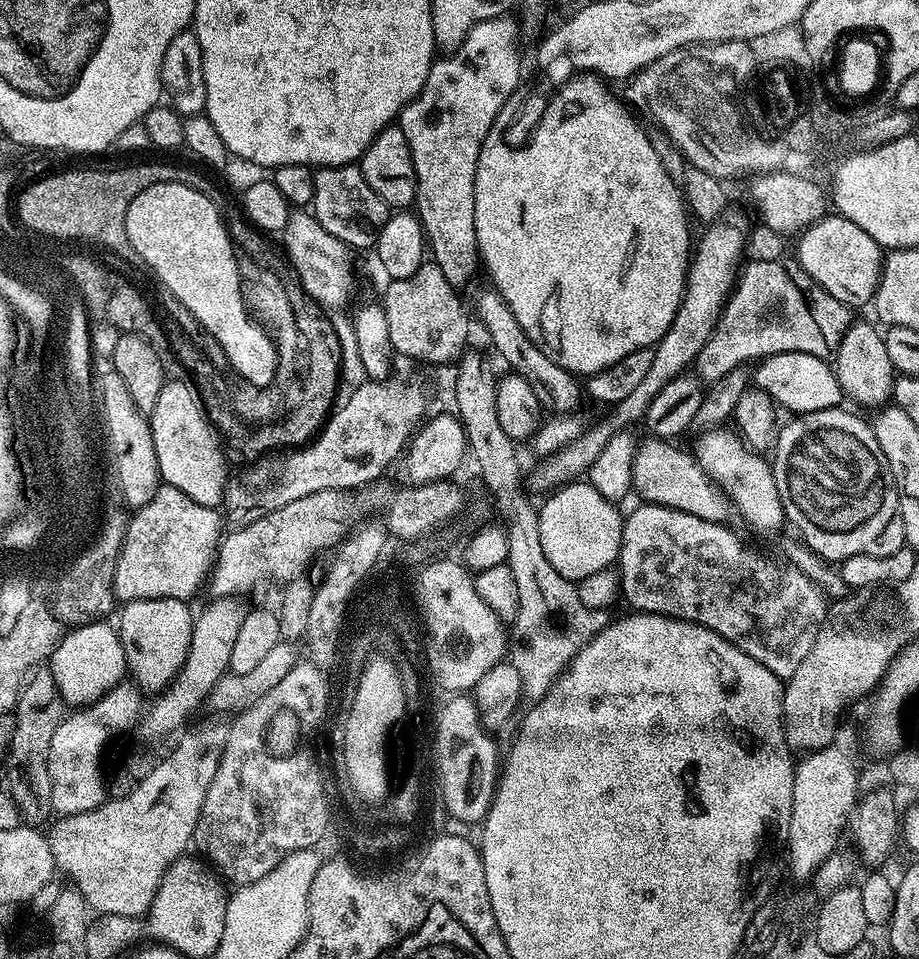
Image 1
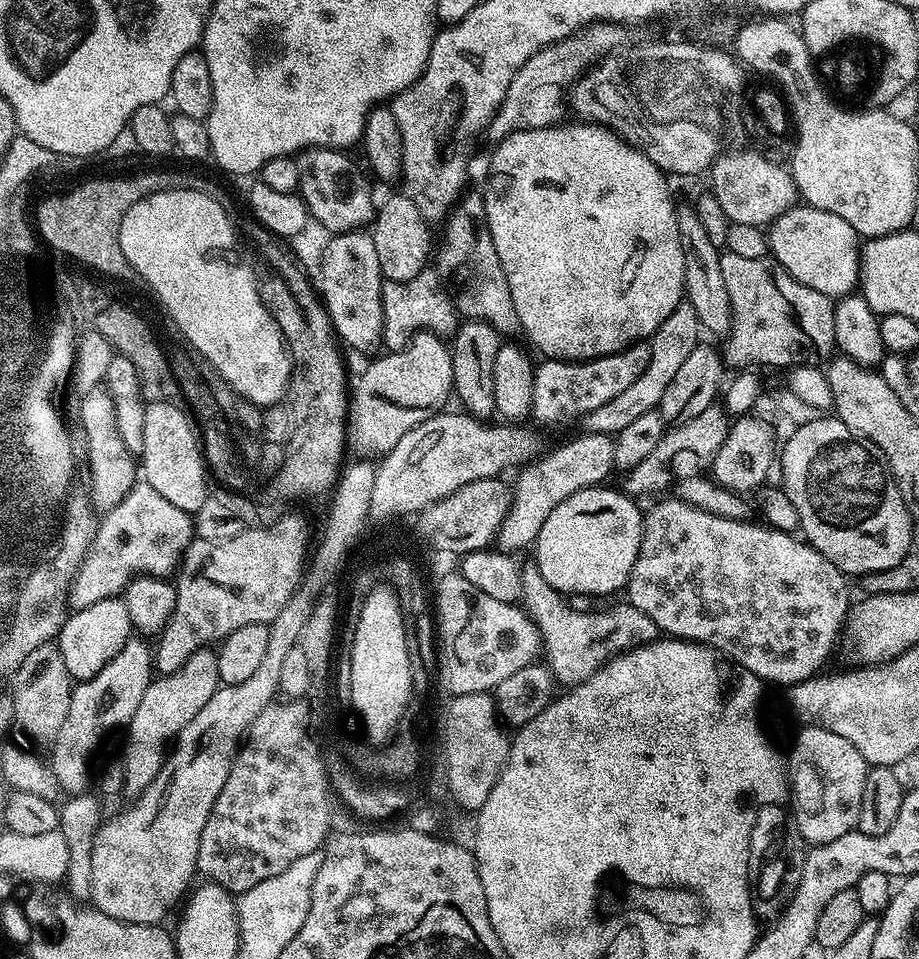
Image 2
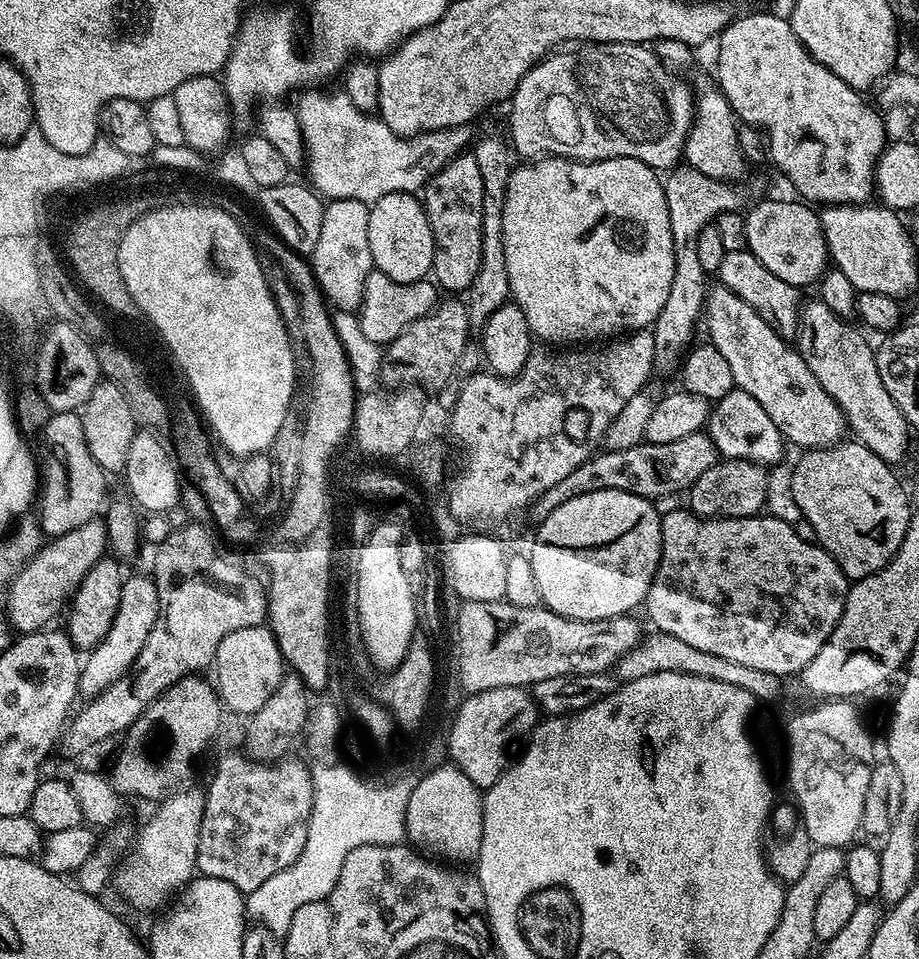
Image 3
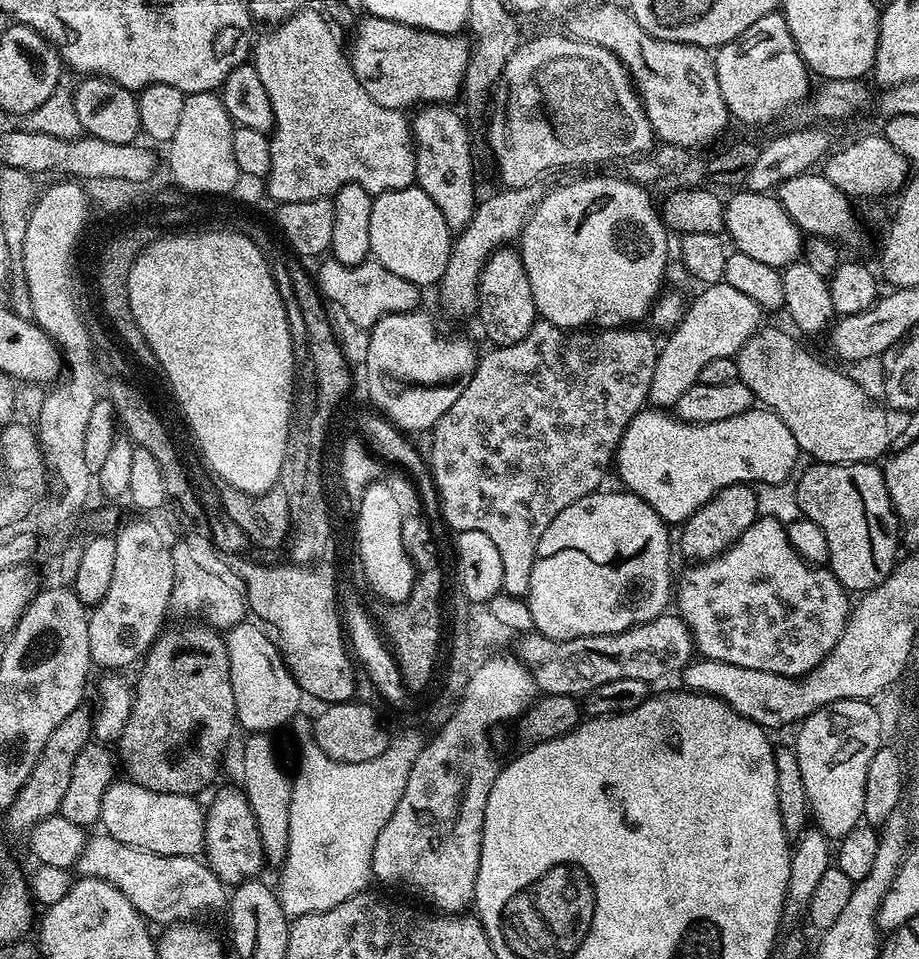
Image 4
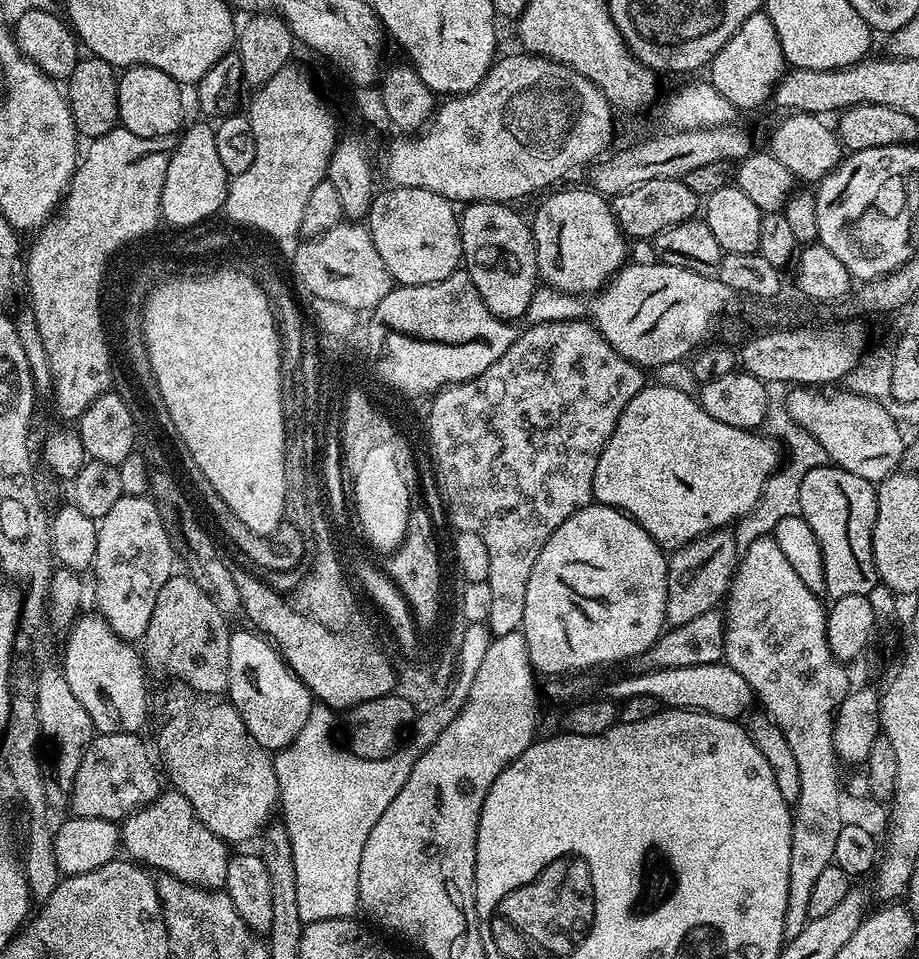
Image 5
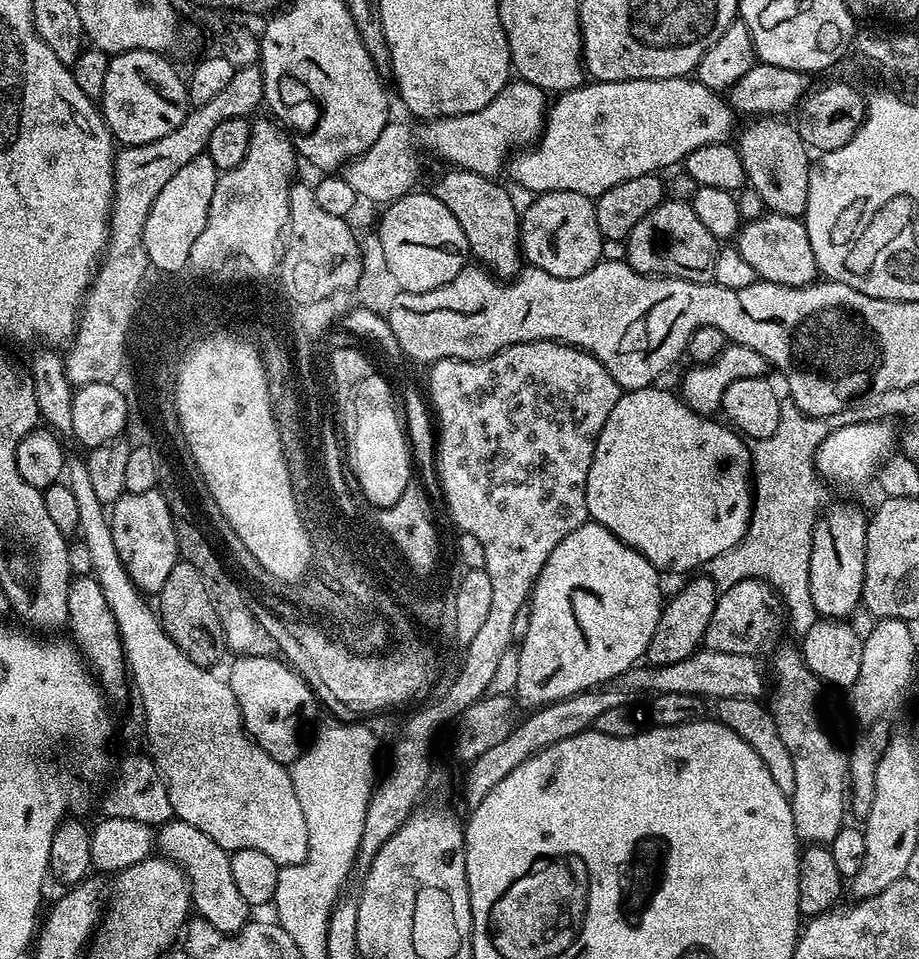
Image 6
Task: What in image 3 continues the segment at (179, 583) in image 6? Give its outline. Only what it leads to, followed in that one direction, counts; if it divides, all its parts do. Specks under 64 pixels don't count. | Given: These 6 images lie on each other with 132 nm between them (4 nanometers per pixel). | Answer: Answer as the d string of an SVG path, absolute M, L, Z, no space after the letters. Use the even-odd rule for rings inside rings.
M197 674L187 676L170 690L163 692L158 699L145 710L142 715L134 721L123 733L122 743L115 753L110 764L110 779L114 790L120 793L121 797L137 796L140 800L152 800L159 802L171 792L183 789L189 783L188 780L196 772L196 763L200 755L212 744L212 739L220 732L220 712L222 713L222 701L213 685L204 681L203 675Z

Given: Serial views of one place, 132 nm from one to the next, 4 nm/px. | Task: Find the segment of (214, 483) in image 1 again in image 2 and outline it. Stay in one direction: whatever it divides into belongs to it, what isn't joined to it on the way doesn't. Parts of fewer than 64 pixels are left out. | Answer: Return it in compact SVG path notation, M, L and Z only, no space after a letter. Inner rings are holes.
M164 401L145 407L142 450L138 456L138 464L142 469L143 483L149 484L158 494L162 494L166 502L174 502L178 510L194 514L209 494L210 480L206 475L197 429L192 420L188 421L189 413L178 405L180 404L176 402Z

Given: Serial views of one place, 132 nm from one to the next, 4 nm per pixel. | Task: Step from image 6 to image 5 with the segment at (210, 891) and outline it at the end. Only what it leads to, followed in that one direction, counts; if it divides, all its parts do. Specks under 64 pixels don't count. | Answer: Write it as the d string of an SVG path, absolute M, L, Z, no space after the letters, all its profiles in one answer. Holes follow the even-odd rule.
M161 791L156 799L132 813L123 821L120 838L123 851L133 861L157 873L173 876L199 888L223 889L226 882L226 866L230 859L229 845L216 837L200 821L198 814L194 814L194 806L190 806L190 802L186 802L186 798L180 792Z

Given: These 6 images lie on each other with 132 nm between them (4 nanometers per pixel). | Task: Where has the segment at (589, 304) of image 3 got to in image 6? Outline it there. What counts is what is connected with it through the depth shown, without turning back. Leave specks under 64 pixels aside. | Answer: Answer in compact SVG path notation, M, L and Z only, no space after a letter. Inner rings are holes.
M558 190L539 193L533 200L520 217L520 250L531 267L546 270L554 278L578 278L600 263L606 241L598 230L593 197Z

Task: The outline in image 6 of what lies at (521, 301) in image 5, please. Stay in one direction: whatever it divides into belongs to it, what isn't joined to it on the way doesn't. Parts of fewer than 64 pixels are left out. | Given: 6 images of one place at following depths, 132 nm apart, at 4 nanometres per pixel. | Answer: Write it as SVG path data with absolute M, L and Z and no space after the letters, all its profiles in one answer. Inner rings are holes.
M452 168L437 182L434 195L458 218L462 234L466 234L469 253L497 278L512 278L521 271L520 217L512 196L491 176Z

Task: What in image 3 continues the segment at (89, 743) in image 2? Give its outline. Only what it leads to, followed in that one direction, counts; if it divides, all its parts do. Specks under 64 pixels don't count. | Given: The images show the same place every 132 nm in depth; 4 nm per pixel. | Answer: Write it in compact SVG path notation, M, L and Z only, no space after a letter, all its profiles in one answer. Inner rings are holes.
M132 575L125 579L120 587L116 617L106 638L102 638L102 642L98 642L98 646L83 657L80 666L81 697L91 698L102 694L106 686L114 686L118 678L132 670L132 663L138 658L138 654L142 654L142 646L146 646L146 638L150 638L150 630L154 630L154 622L158 620L160 598L160 590L155 579Z

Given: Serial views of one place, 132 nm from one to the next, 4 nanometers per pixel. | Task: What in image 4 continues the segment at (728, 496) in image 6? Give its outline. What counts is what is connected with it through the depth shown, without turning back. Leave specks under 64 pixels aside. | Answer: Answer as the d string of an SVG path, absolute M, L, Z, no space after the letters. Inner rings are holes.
M645 407L622 434L614 472L616 468L624 483L621 485L646 501L665 524L683 525L726 486L780 484L797 471L796 459L802 456L799 445L791 438L755 440L752 418L752 412L743 412L734 414L734 418L722 418L722 422L688 424L667 411Z

